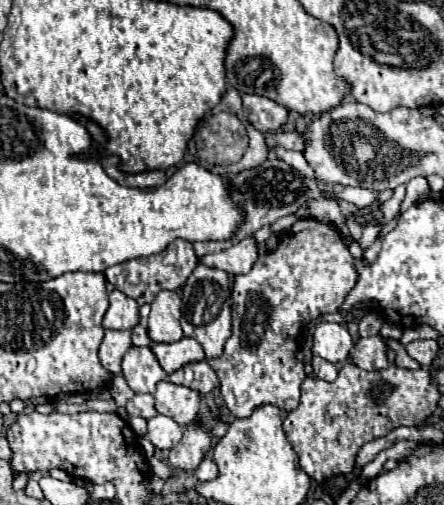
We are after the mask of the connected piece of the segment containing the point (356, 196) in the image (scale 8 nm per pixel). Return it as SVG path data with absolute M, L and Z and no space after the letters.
M344 187L340 193L324 191L324 195L322 195L322 197L326 197L326 199L336 199L336 201L340 201L340 199L348 199L348 201L352 201L356 207L364 209L364 207L370 207L370 205L374 205L374 203L376 203L376 195L378 195L378 193L370 193L368 189Z

